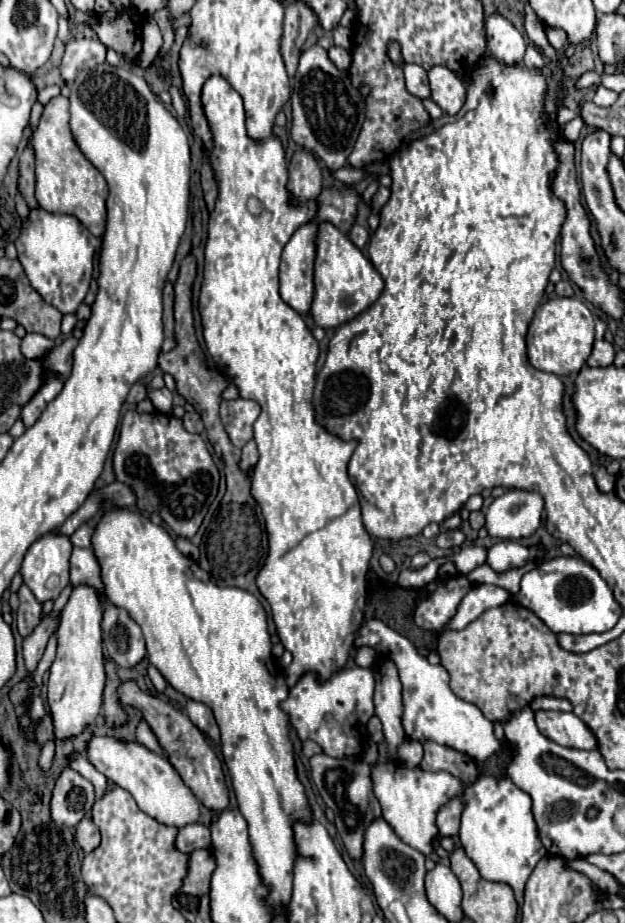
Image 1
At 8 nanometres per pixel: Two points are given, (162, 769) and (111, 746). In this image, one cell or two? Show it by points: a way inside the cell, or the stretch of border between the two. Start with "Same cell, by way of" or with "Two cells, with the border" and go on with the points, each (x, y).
Same cell, by way of (157, 760), (136, 759)

